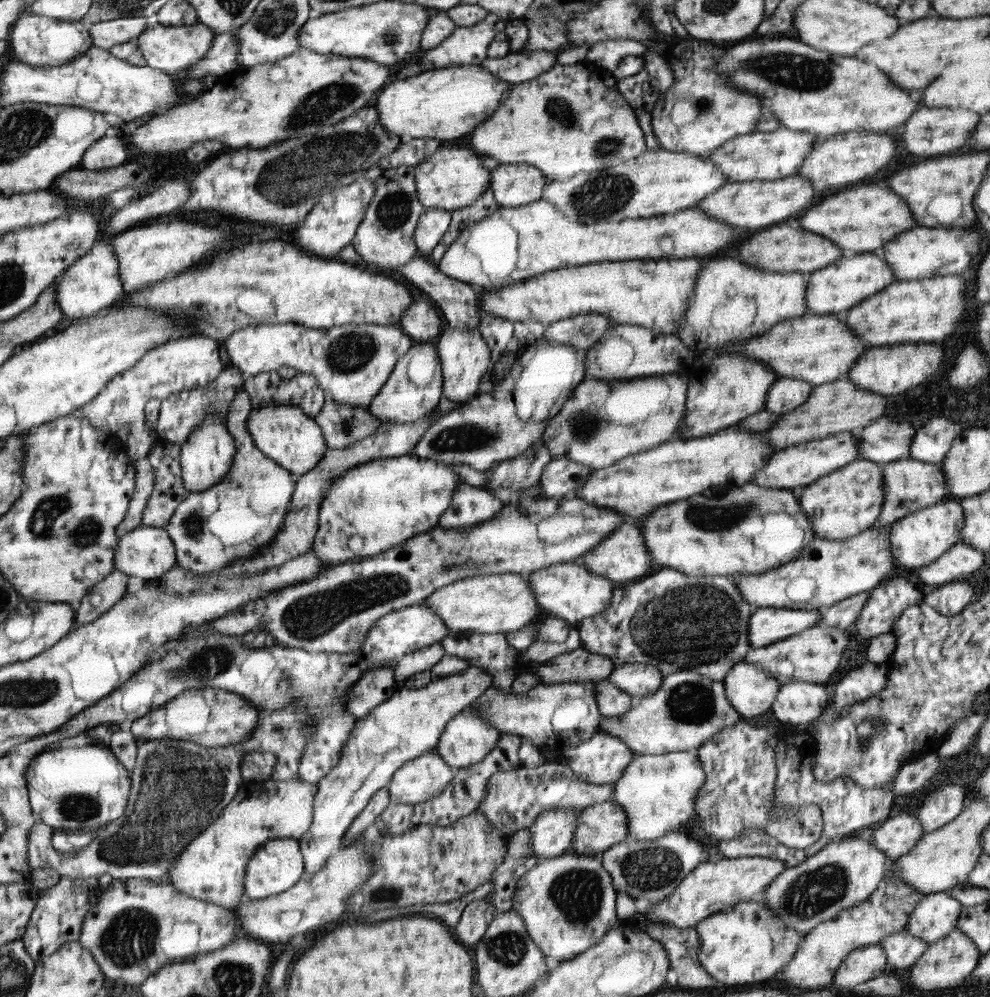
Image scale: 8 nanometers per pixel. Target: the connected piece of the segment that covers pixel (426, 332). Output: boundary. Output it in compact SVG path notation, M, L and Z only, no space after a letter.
M428 300L414 301L398 320L398 327L413 338L415 344L435 343L443 332L440 315L434 303Z

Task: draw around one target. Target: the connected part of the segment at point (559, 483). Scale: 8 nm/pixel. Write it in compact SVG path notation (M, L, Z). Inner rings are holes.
M564 458L554 459L545 466L540 477L542 498L570 497L575 494L591 476L593 468L576 462L568 462Z

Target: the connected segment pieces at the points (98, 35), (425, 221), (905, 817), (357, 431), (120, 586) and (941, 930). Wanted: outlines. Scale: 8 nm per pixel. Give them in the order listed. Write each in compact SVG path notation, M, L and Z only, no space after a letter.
M124 17L107 20L89 26L93 38L93 46L111 49L129 40L137 39L146 27L146 17Z
M432 208L424 210L415 228L415 243L420 252L429 254L435 247L441 247L443 236L450 230L451 223L450 211Z
M902 813L895 818L890 816L882 826L874 830L870 844L884 852L888 860L896 860L908 855L924 833L915 815Z
M326 400L315 418L324 430L327 444L334 449L348 448L375 434L381 421L367 406L354 406Z
M114 570L102 583L92 587L81 599L80 608L76 610L76 626L92 622L104 611L112 608L127 591L128 576Z
M951 892L923 895L916 905L906 930L928 944L938 942L956 929L963 904Z

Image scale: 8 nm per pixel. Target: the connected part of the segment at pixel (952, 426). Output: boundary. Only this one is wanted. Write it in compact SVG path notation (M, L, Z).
M932 418L928 424L917 430L910 443L909 457L925 463L943 462L952 443L963 432L962 424L955 418Z

